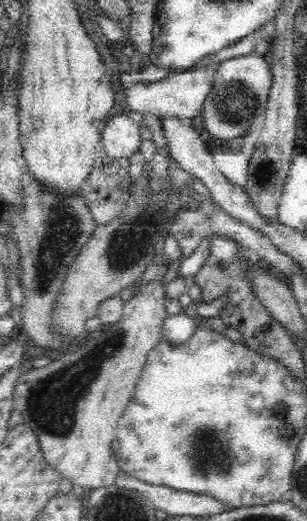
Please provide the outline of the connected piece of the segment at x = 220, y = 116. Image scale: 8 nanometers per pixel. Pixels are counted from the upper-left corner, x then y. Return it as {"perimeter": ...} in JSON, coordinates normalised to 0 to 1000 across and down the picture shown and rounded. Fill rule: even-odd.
{"perimeter":[[[818,102],[739,113],[707,129],[694,167],[661,198],[661,217],[648,221],[648,232],[661,232],[668,248],[694,267],[746,271],[765,263],[792,263],[818,248],[818,236],[837,221],[870,221],[863,205],[876,198],[883,163],[889,163],[889,140],[870,109]]]}

